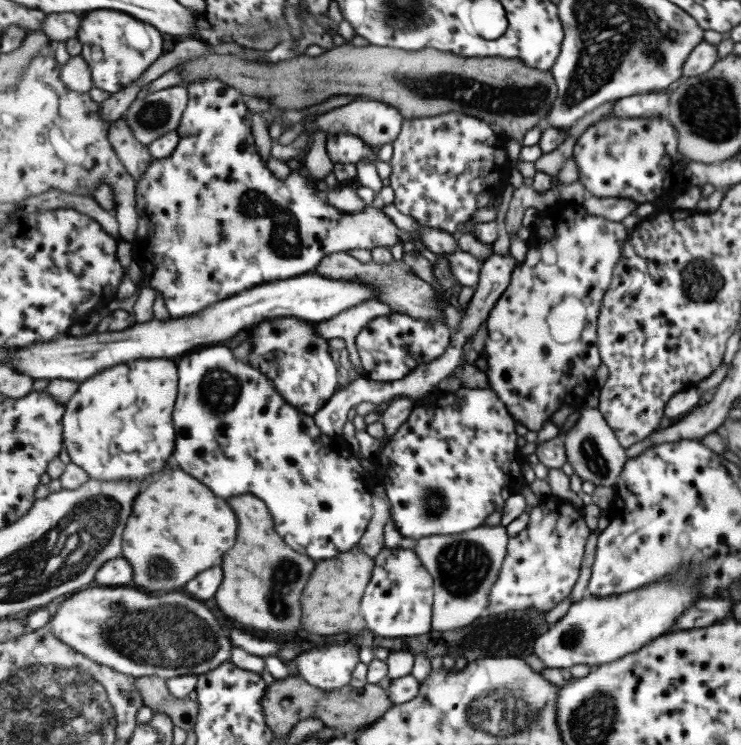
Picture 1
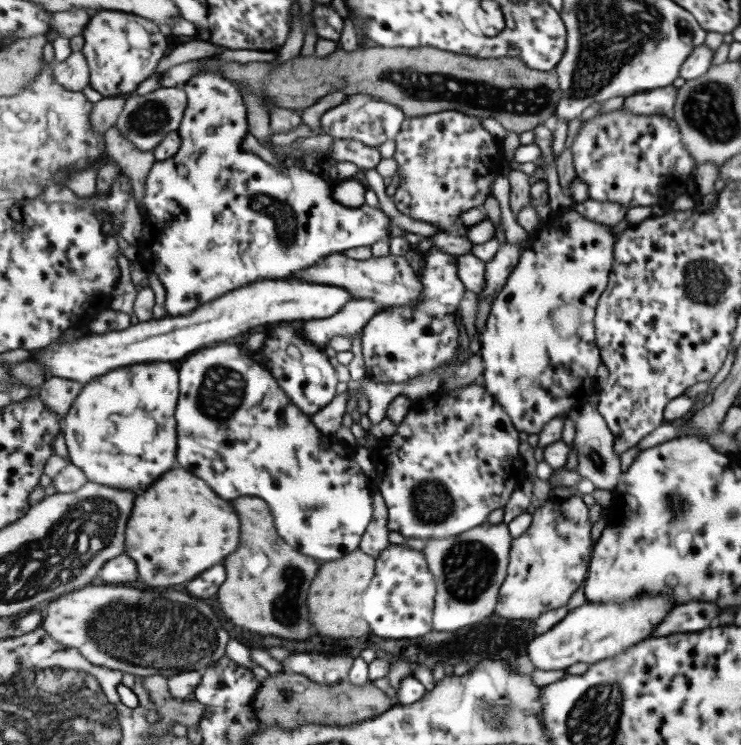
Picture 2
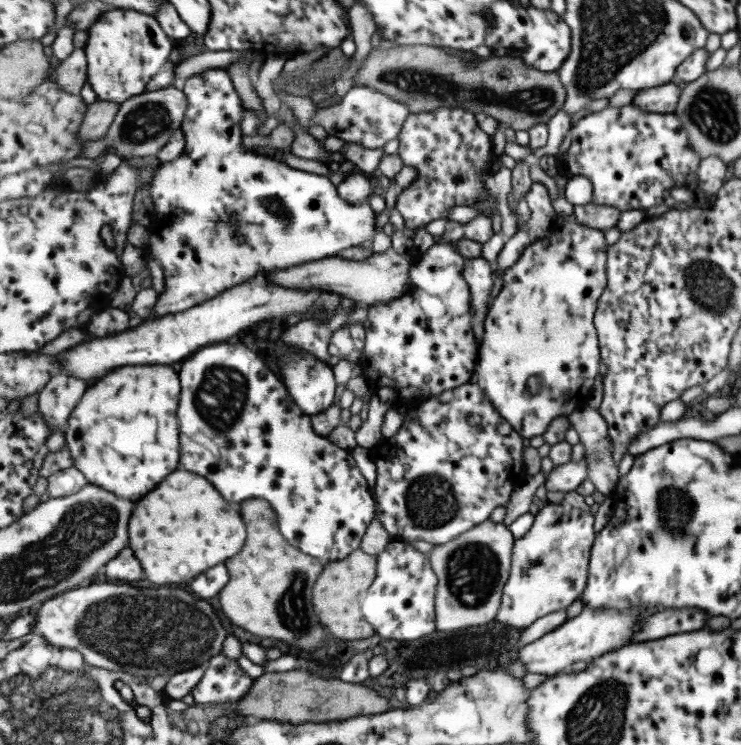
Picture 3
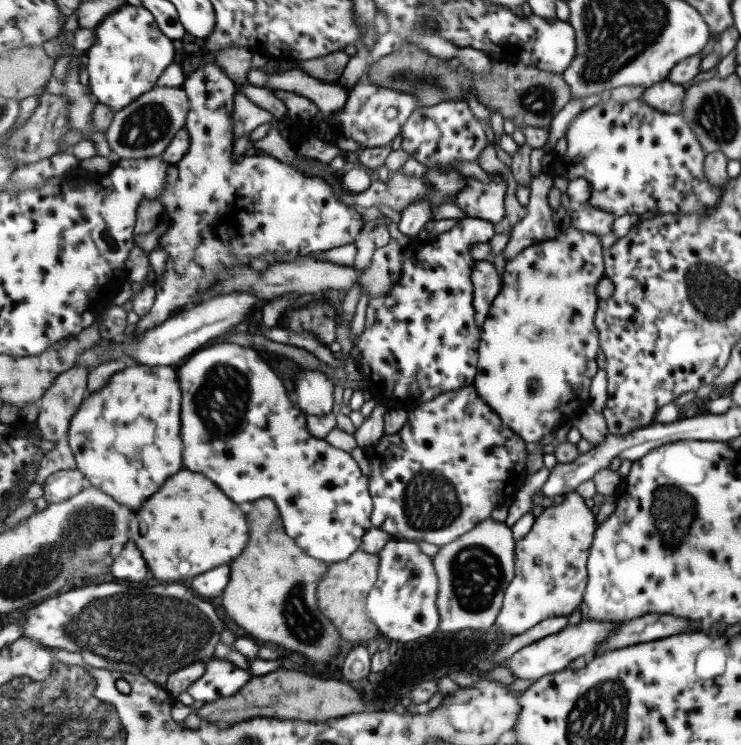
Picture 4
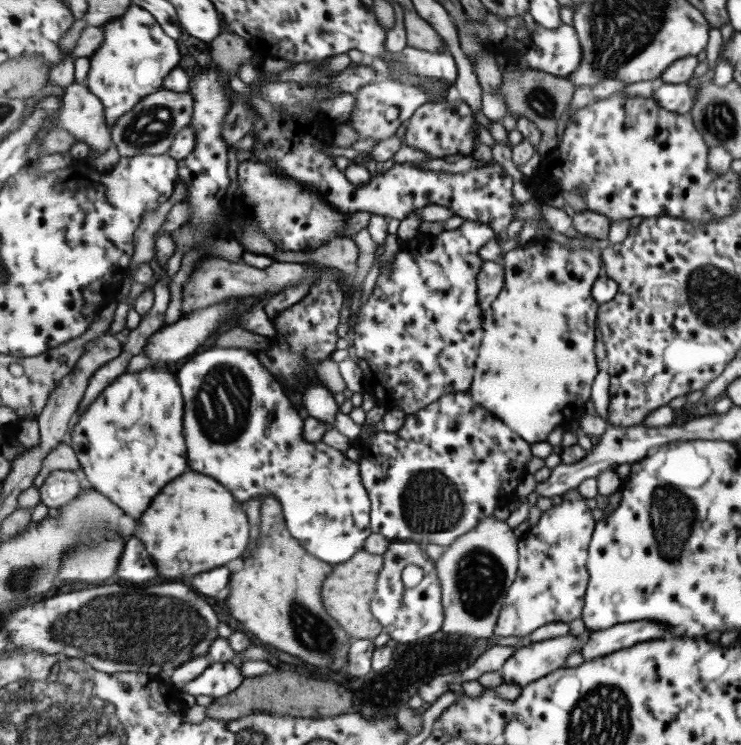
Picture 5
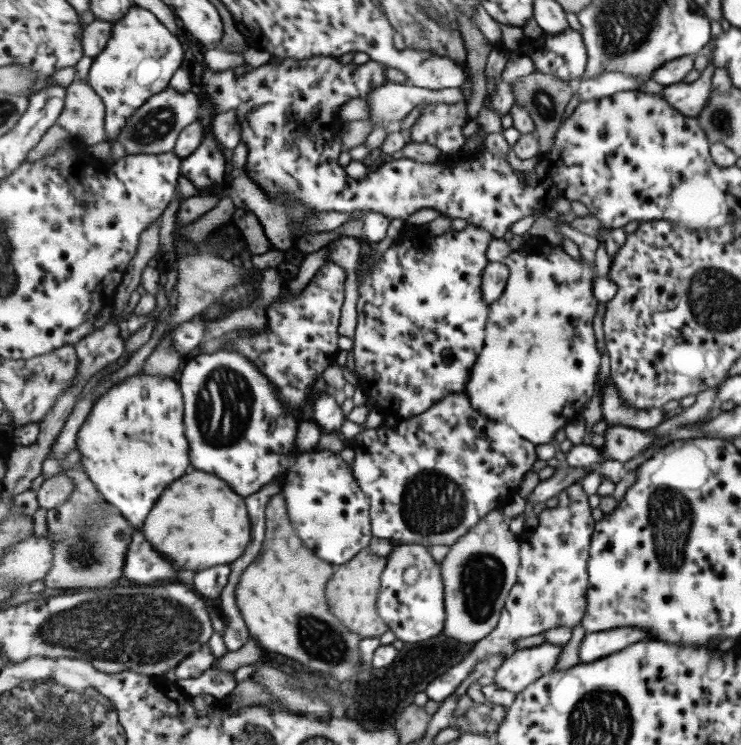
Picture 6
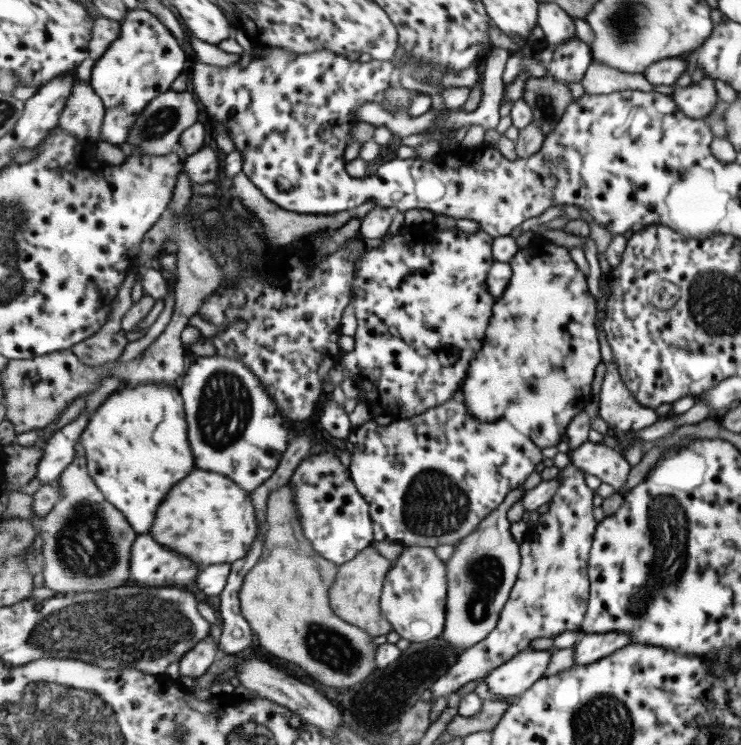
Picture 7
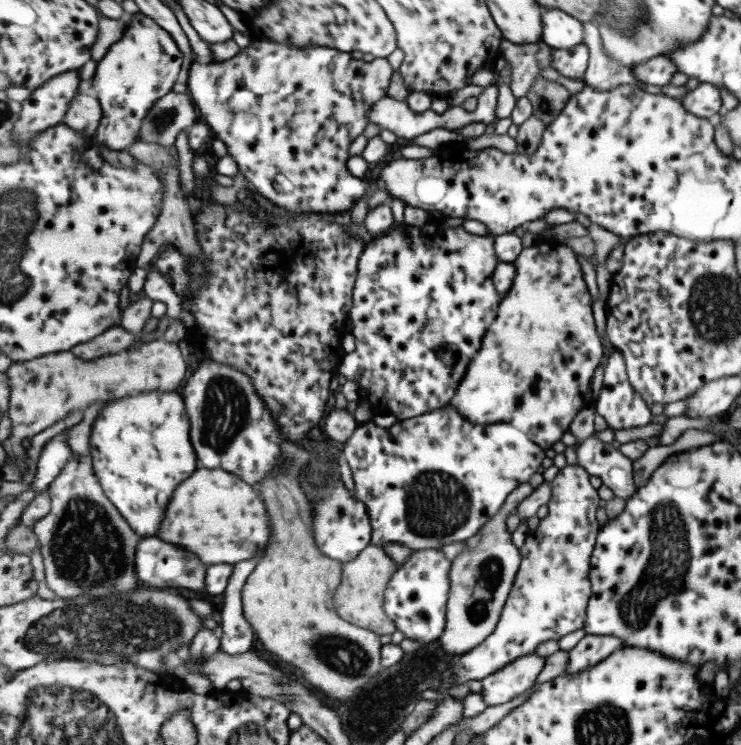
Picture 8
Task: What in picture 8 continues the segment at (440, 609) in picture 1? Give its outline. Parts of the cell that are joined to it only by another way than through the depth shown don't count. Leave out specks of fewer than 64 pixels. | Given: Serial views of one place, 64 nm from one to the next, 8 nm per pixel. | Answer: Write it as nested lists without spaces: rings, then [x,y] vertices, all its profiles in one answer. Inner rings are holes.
[[[529,483],[513,490],[500,512],[475,537],[468,538],[464,549],[452,560],[446,628],[440,642],[456,657],[488,641],[497,629],[523,561],[520,547],[513,542],[512,533],[507,531],[507,518],[534,490]]]

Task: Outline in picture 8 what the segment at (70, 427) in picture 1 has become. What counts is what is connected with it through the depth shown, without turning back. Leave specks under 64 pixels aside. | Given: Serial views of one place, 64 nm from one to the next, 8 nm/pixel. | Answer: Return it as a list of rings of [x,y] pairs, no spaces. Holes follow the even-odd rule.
[[[180,390],[145,391],[109,401],[93,423],[90,454],[96,475],[109,500],[141,536],[157,536],[175,488],[199,468],[189,432],[191,424]]]

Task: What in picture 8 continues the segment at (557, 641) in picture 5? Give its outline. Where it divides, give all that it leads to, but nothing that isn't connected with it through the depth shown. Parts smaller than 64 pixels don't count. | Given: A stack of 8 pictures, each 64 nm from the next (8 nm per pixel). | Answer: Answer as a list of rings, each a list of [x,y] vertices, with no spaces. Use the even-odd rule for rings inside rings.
[[[531,653],[516,658],[511,664],[483,679],[482,695],[485,704],[501,706],[532,690],[545,668],[546,659],[539,654]]]

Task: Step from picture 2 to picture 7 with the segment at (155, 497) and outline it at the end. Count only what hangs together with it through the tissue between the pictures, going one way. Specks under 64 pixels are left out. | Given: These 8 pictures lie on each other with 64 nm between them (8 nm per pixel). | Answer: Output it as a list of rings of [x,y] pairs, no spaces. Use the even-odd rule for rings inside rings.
[[[195,470],[165,498],[151,536],[169,550],[189,556],[197,566],[211,566],[245,558],[257,538],[257,530],[260,530],[260,522],[255,516],[251,492],[223,474]]]

